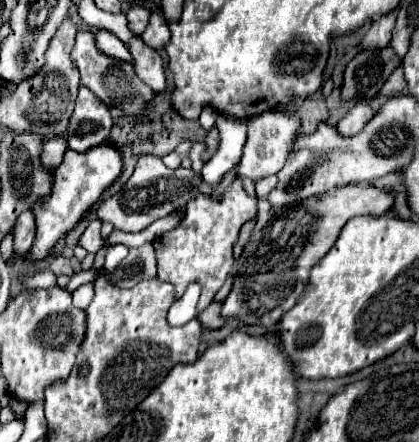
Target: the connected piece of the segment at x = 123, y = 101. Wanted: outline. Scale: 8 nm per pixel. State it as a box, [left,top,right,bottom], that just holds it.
[72,31,154,119]

